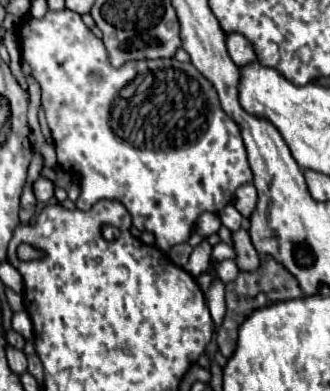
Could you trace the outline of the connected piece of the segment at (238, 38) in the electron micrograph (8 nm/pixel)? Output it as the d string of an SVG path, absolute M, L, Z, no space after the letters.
M232 32L226 36L226 48L236 66L244 66L244 62L256 62L256 52L252 50L252 44L238 32Z

